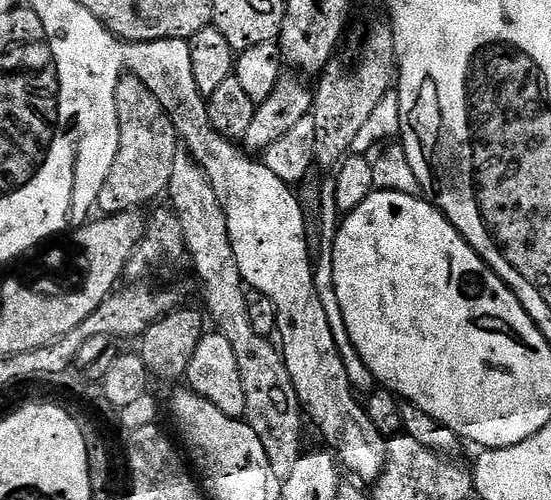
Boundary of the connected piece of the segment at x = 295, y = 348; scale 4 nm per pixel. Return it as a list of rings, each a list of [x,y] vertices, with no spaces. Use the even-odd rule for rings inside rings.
[[[188,40],[135,41],[132,44],[137,48],[137,61],[135,65],[126,67],[126,74],[139,78],[149,88],[151,95],[159,99],[161,106],[169,114],[176,115],[175,124],[180,144],[207,175],[217,196],[217,202],[225,212],[233,258],[239,263],[241,280],[249,289],[257,289],[263,295],[267,295],[271,303],[275,303],[276,336],[281,337],[285,366],[301,400],[302,410],[312,424],[314,421],[321,428],[322,439],[330,445],[326,446],[332,450],[346,470],[349,468],[355,476],[362,477],[363,480],[369,481],[368,483],[376,482],[381,472],[385,470],[386,438],[382,437],[375,423],[367,419],[364,404],[359,400],[353,384],[347,379],[347,367],[343,367],[339,347],[335,347],[335,335],[331,335],[327,311],[323,311],[323,303],[319,303],[319,295],[313,282],[313,261],[309,254],[308,239],[305,237],[303,212],[300,211],[302,198],[297,198],[291,186],[283,179],[279,179],[279,175],[273,174],[260,160],[252,161],[249,158],[252,156],[248,152],[240,148],[237,150],[237,145],[232,140],[213,129],[208,119],[206,98],[202,97],[201,92],[195,87],[195,75],[191,75],[191,51]]]

